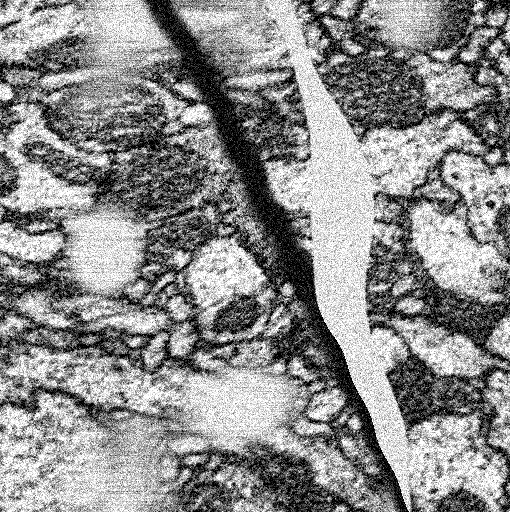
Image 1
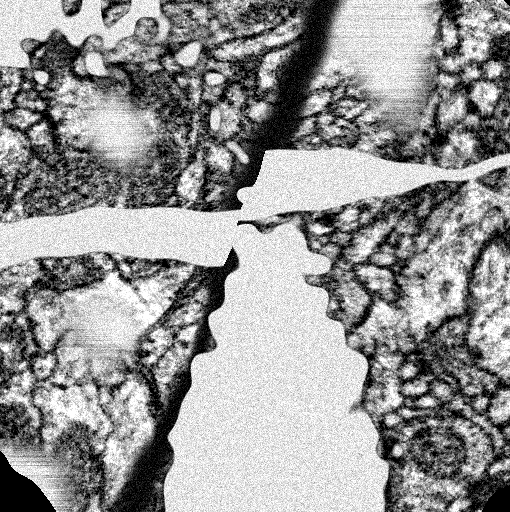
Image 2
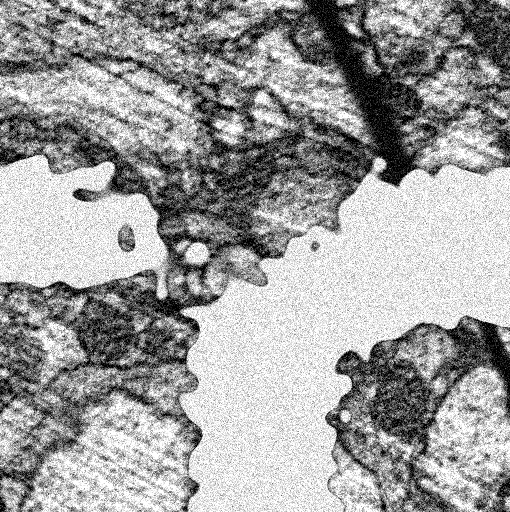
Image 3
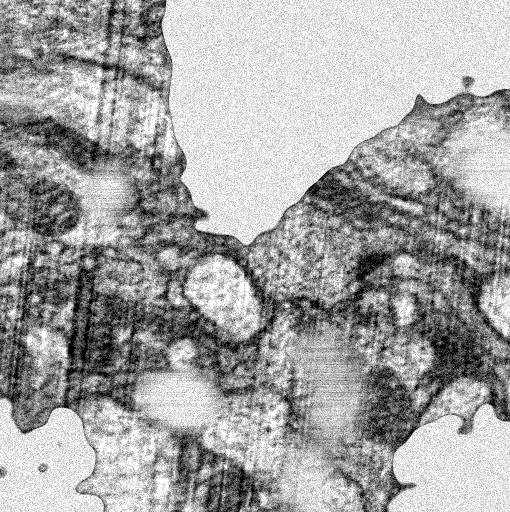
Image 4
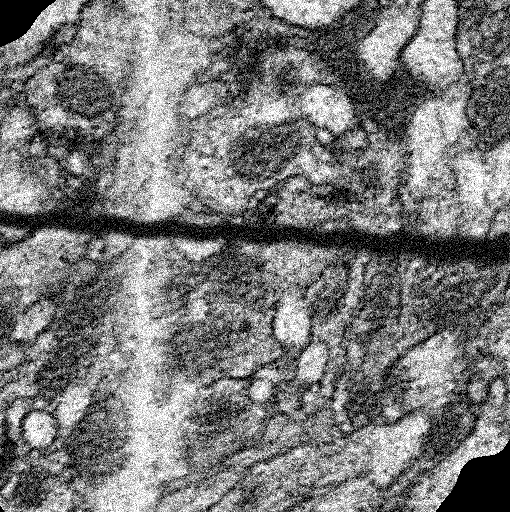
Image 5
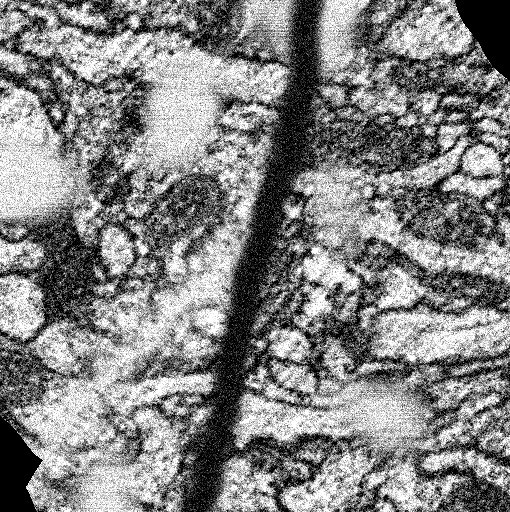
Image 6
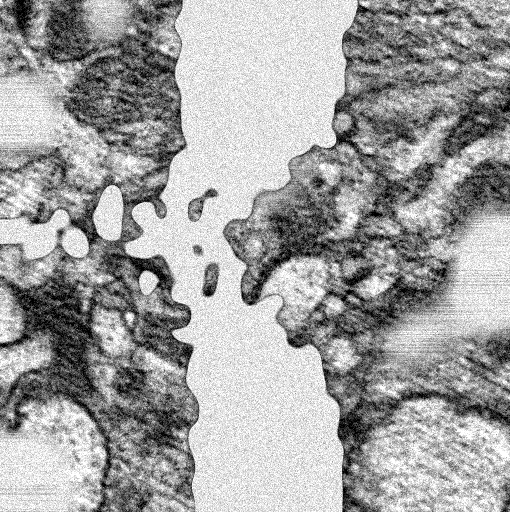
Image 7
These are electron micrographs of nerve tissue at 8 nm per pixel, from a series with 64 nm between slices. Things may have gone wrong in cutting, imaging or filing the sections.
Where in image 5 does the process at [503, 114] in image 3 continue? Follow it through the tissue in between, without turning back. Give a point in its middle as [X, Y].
[456, 270]

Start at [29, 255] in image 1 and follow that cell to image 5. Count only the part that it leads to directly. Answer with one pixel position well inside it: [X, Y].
[69, 410]

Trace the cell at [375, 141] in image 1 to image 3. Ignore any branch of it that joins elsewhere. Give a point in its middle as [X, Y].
[470, 144]

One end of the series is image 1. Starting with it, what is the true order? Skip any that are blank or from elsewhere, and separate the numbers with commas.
1, 2, 5, 7, 6, 4, 3

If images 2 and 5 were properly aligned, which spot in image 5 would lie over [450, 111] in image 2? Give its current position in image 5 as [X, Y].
[28, 354]

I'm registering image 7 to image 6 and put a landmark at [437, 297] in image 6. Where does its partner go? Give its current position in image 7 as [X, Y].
[430, 136]

